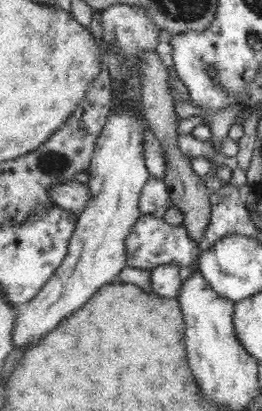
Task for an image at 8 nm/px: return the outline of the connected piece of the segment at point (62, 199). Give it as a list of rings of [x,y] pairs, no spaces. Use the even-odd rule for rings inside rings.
[[[77,180],[53,185],[49,189],[50,201],[71,213],[76,213],[77,216],[83,213],[83,209],[87,207],[89,197],[91,197],[91,192],[89,192],[88,184],[80,183]]]

